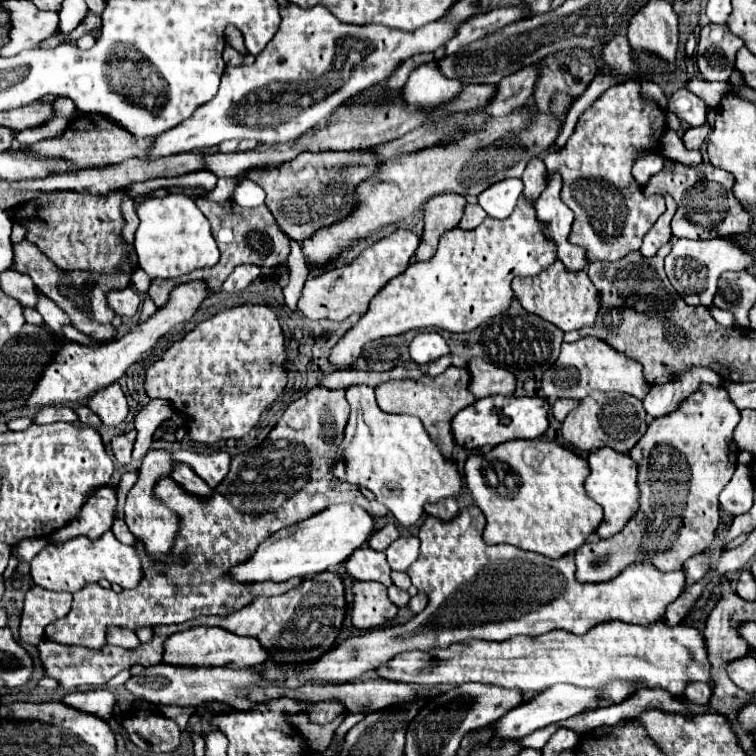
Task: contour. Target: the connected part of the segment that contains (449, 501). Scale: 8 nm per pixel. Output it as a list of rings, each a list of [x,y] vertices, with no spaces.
[[[441,498],[437,502],[427,502],[425,512],[431,514],[431,516],[437,516],[441,520],[449,520],[459,512],[459,506],[453,498]]]

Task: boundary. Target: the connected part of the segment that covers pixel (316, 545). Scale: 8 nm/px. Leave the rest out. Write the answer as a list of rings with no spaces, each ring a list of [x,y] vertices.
[[[335,504],[307,520],[295,522],[269,538],[265,538],[253,556],[241,564],[235,564],[227,570],[227,578],[239,584],[255,582],[285,582],[289,578],[309,578],[323,570],[335,568],[339,562],[345,562],[357,548],[361,548],[373,530],[373,518],[357,504]]]

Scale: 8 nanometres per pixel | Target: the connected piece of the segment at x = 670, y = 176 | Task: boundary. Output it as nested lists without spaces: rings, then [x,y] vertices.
[[[671,162],[669,168],[657,172],[645,186],[643,196],[659,194],[659,196],[673,196],[677,202],[677,212],[671,222],[673,236],[677,238],[691,238],[691,240],[709,240],[709,238],[723,238],[733,234],[745,234],[749,230],[751,216],[731,192],[733,176],[729,172],[711,166],[709,162],[701,162],[697,166],[687,166],[681,162]]]

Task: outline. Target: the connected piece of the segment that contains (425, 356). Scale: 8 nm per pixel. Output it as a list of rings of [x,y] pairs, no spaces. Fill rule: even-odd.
[[[419,332],[415,340],[409,344],[409,352],[413,362],[427,364],[431,360],[451,354],[451,348],[439,332]]]

